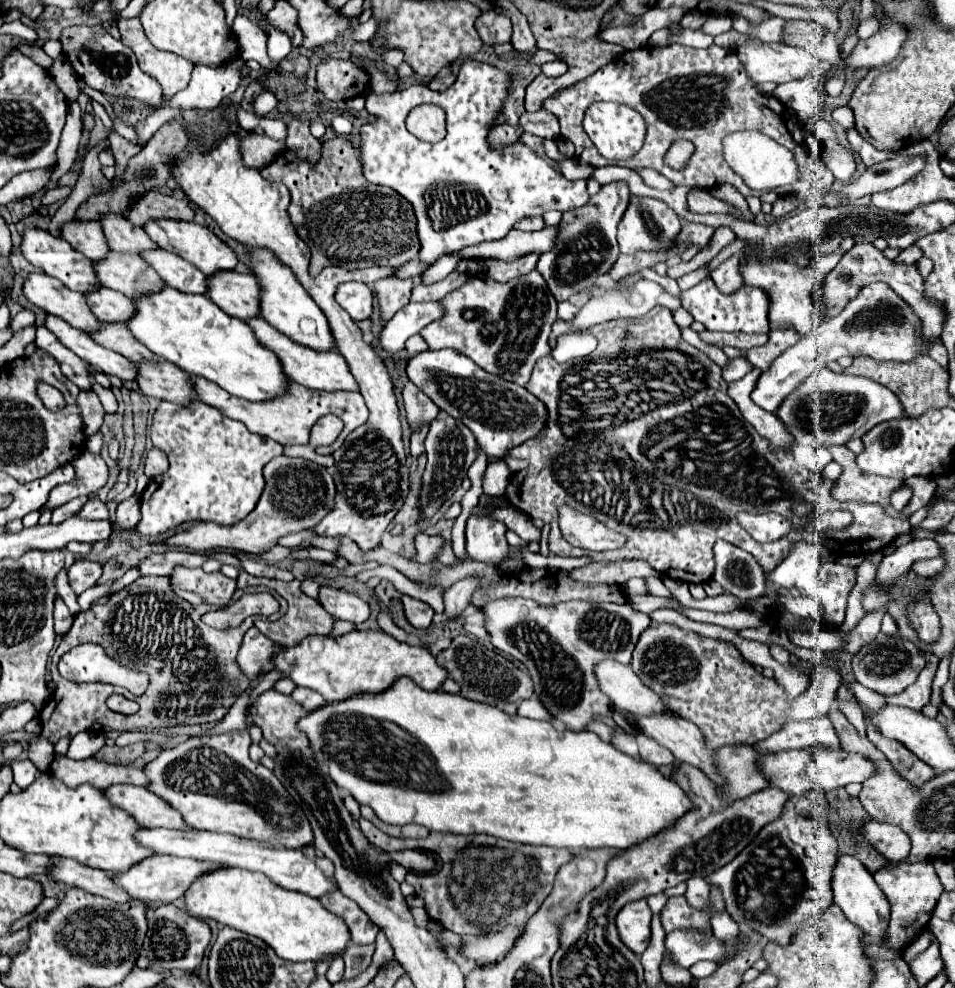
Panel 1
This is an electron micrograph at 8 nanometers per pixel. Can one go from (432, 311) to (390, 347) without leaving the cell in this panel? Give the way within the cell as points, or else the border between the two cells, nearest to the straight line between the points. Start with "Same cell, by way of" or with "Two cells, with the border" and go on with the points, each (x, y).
Same cell, by way of (415, 308)

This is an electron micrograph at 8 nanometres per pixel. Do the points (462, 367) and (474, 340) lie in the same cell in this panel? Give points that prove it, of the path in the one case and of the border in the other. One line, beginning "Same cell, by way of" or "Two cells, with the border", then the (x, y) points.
Two cells, with the border (429, 350), (454, 349), (465, 355), (465, 357), (472, 359), (472, 362), (475, 362), (487, 373), (499, 375), (499, 377), (507, 381), (525, 386)

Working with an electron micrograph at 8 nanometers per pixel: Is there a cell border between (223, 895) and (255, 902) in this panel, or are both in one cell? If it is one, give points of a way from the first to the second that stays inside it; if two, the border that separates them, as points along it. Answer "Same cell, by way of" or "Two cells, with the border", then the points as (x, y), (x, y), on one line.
Same cell, by way of (239, 899)

